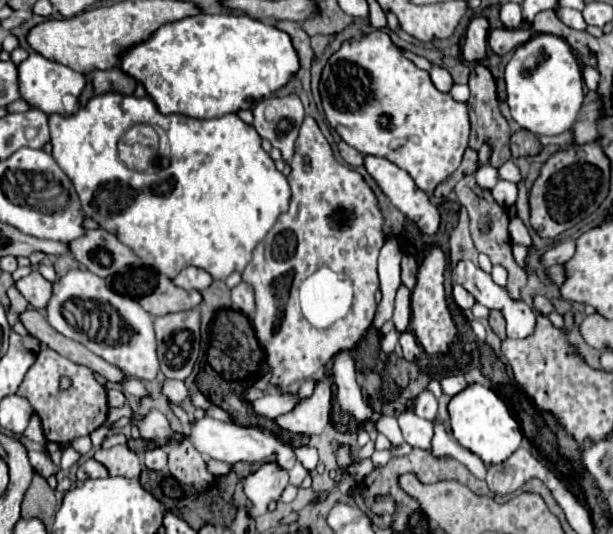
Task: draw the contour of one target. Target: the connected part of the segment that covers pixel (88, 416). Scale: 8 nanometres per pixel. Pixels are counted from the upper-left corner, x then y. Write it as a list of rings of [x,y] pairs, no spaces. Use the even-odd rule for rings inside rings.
[[[44,349],[38,355],[36,363],[28,369],[22,385],[18,387],[18,395],[30,401],[30,405],[42,419],[42,429],[46,439],[54,443],[70,443],[76,437],[90,435],[106,421],[108,413],[106,389],[94,379],[94,373],[88,367],[76,365],[52,349]],[[62,375],[72,379],[72,387],[66,391],[60,391],[58,387],[58,379]]]

